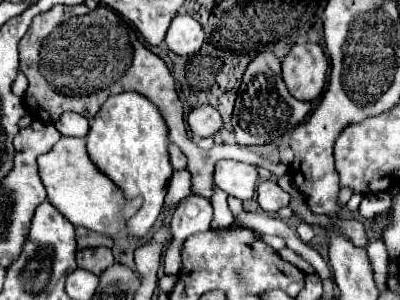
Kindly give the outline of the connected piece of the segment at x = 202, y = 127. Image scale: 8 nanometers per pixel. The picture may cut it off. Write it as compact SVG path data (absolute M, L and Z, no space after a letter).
M200 105L190 111L188 115L188 127L198 137L212 137L222 127L220 113L210 105Z

